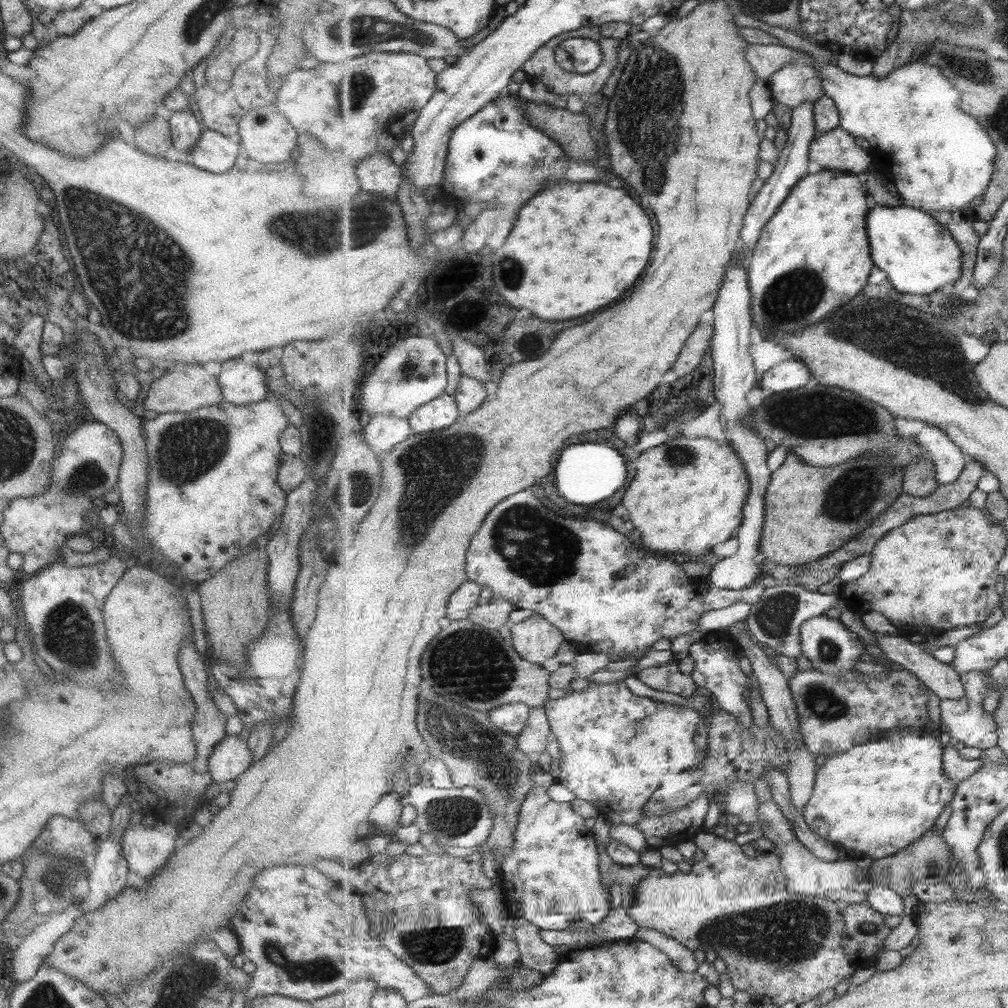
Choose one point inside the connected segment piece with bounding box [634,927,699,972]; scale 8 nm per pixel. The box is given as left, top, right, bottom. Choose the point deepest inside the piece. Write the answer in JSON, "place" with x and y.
{"place":[683,958]}

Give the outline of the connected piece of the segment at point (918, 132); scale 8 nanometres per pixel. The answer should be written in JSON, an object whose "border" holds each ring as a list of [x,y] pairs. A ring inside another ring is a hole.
{"border":[[[817,58],[814,64],[823,79],[824,91],[836,100],[841,115],[840,126],[853,136],[867,140],[871,149],[885,158],[883,162],[888,164],[885,174],[894,182],[904,206],[952,215],[966,210],[979,196],[983,198],[996,170],[996,142],[976,116],[961,110],[961,91],[938,65],[919,59],[881,78],[873,74],[855,76]]]}

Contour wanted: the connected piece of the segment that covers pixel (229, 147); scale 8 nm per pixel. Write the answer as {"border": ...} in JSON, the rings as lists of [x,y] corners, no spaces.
{"border":[[[203,128],[190,155],[189,163],[201,170],[219,174],[233,168],[233,162],[242,154],[241,144],[228,136]]]}

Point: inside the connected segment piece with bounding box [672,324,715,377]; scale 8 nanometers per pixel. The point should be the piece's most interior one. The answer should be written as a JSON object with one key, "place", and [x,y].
{"place":[699,342]}

